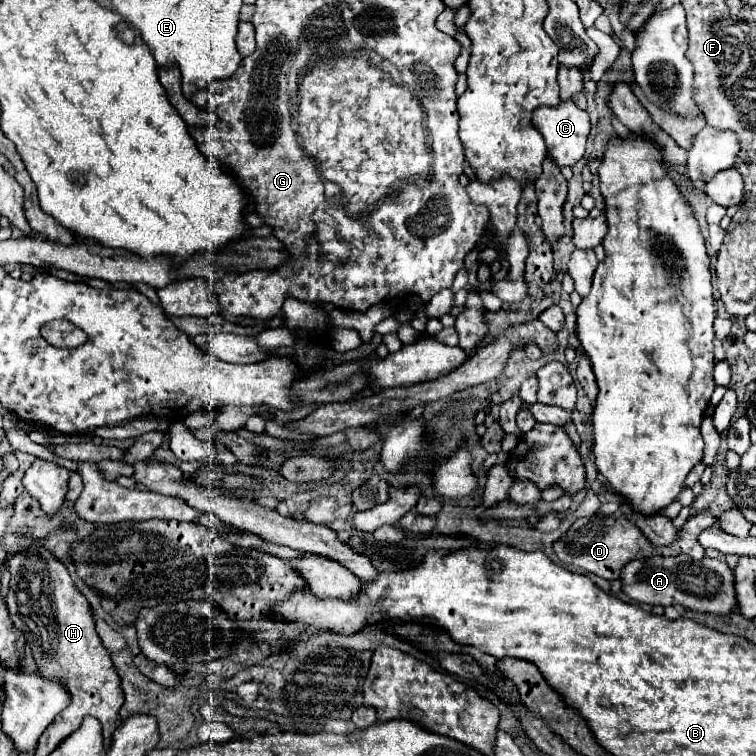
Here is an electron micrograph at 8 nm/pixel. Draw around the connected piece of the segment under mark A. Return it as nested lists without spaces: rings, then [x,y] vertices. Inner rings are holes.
[[[685,554],[679,556],[651,556],[643,560],[629,562],[621,574],[623,590],[635,602],[645,604],[681,604],[685,608],[715,614],[715,616],[729,616],[737,612],[737,598],[735,598],[735,574],[723,560],[703,558],[695,564],[693,558]]]

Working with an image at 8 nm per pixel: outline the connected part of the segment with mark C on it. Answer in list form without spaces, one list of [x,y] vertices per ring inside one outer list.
[[[561,102],[555,108],[543,106],[539,110],[535,110],[533,116],[533,126],[543,134],[545,144],[547,144],[547,154],[551,156],[551,160],[563,168],[563,166],[575,166],[583,154],[585,154],[585,146],[587,146],[587,138],[589,138],[589,114],[585,110],[579,110],[573,102]]]

